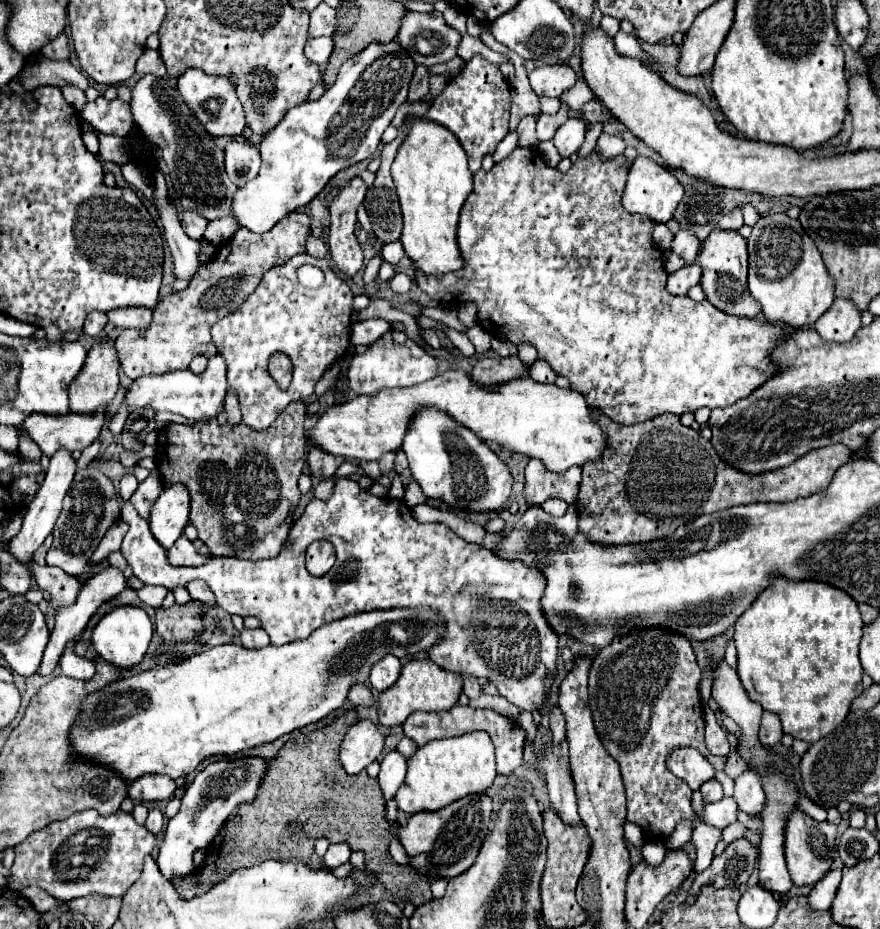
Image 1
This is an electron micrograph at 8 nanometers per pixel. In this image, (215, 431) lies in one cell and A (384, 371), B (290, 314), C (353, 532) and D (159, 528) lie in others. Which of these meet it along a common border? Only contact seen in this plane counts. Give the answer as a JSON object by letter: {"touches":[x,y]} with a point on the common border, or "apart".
{"A":"apart","B":{"touches":[274,419]},"C":{"touches":[258,559]},"D":{"touches":[189,496]}}

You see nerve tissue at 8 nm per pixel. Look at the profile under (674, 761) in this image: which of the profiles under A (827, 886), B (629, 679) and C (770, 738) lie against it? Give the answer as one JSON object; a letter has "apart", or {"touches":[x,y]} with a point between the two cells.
{"A":"apart","B":{"touches":[680,777]},"C":"apart"}

